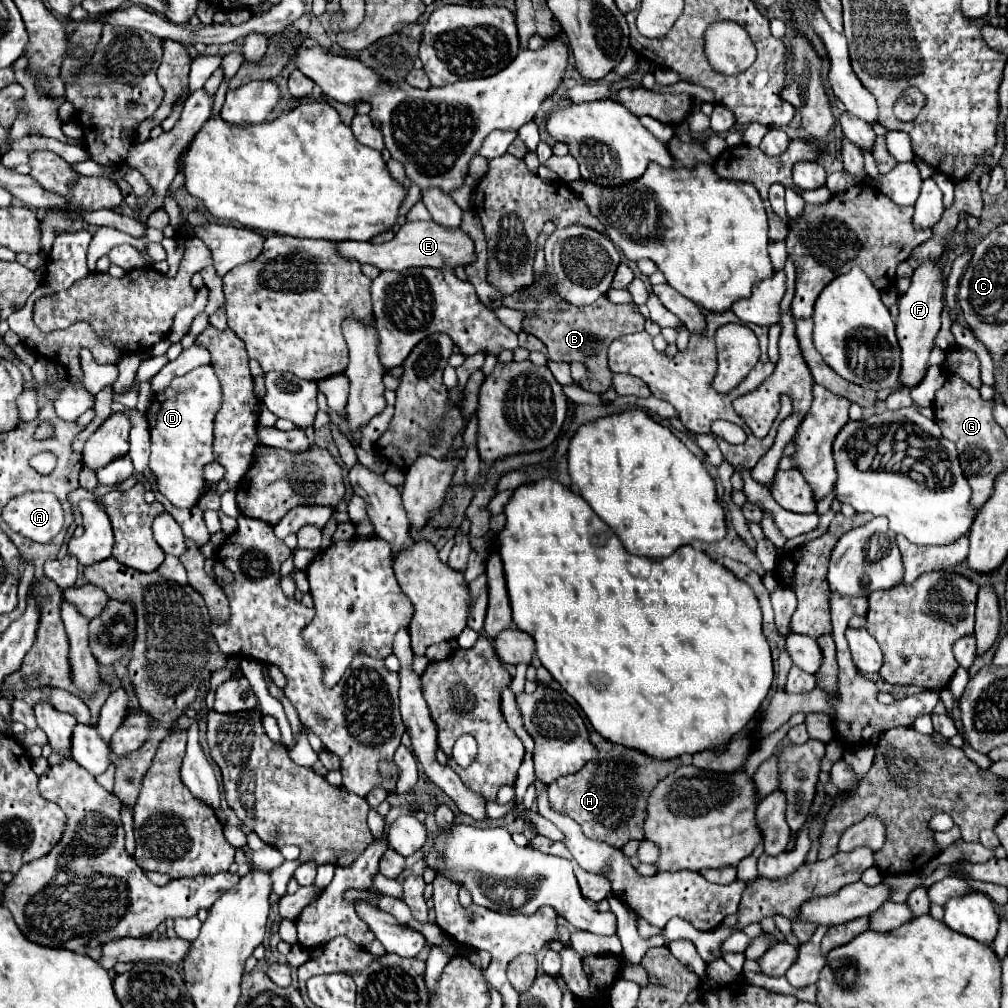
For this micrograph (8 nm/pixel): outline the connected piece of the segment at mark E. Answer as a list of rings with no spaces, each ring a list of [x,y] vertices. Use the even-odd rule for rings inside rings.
[[[433,221],[405,223],[389,243],[375,245],[371,241],[345,241],[345,243],[337,243],[337,249],[345,259],[357,259],[359,263],[369,263],[379,269],[393,269],[393,271],[403,271],[409,267],[455,269],[459,265],[463,265],[463,267],[471,265],[477,259],[475,243],[465,231],[461,231],[459,227],[457,229],[441,227],[439,223],[433,223]]]

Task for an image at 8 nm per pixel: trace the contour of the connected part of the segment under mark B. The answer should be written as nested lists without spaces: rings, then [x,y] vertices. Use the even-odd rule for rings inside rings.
[[[517,295],[505,297],[505,305],[511,309],[525,311],[529,317],[523,321],[523,331],[541,339],[549,349],[551,361],[581,361],[587,367],[587,377],[579,381],[579,385],[591,393],[603,395],[611,387],[613,375],[609,375],[607,367],[607,349],[613,339],[619,339],[629,333],[637,333],[643,329],[645,319],[637,311],[637,305],[615,305],[607,299],[607,295],[597,299],[597,305],[587,307],[573,307],[563,299],[549,295],[541,297],[539,301],[533,299],[517,299]]]

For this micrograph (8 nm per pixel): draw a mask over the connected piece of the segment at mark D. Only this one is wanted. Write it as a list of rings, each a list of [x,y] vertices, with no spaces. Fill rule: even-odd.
[[[201,365],[183,377],[175,377],[165,391],[155,393],[147,411],[151,431],[149,467],[157,477],[157,489],[173,507],[195,507],[205,491],[205,465],[217,461],[213,453],[213,421],[221,409],[221,387],[211,365]]]

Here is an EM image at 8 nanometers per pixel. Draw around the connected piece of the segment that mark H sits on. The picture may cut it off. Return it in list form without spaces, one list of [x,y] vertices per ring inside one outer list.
[[[595,731],[589,733],[589,741],[599,751],[599,759],[587,763],[577,773],[553,781],[549,785],[549,805],[553,805],[557,813],[575,819],[581,825],[587,839],[603,841],[617,849],[621,849],[631,839],[641,841],[647,797],[651,795],[651,791],[661,779],[677,771],[681,761],[651,759],[639,751],[627,749],[623,745],[615,745],[603,739],[601,735],[597,735]]]

